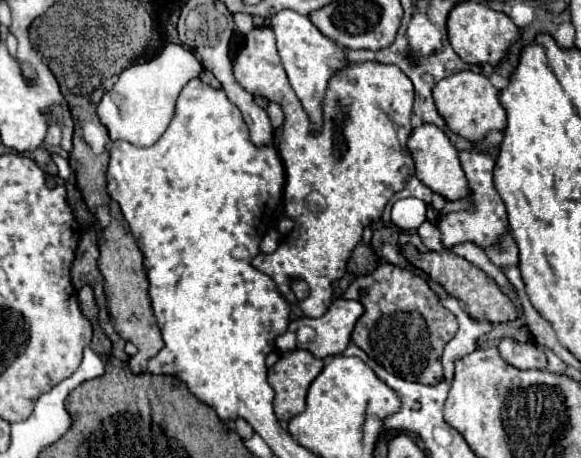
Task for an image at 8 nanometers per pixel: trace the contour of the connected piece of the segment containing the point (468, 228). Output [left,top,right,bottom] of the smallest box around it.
[438,151,508,249]

